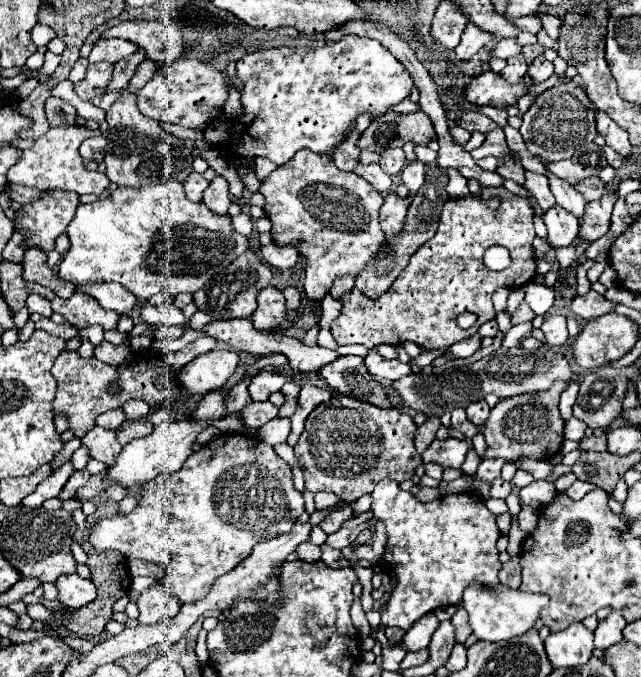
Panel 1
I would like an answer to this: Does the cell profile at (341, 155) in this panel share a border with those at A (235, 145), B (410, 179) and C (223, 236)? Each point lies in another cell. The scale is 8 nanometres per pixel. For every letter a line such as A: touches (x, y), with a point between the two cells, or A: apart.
A: touches (342, 142)
B: apart
C: apart

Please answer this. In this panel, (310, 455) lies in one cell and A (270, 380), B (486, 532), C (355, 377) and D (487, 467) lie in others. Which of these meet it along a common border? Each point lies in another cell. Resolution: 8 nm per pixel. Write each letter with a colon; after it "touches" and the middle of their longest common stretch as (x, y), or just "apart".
A: apart
B: touches (381, 480)
C: touches (365, 401)
D: apart

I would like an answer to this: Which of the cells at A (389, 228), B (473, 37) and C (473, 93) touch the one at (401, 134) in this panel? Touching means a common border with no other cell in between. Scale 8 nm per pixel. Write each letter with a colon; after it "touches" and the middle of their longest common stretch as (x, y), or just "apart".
A: apart
B: apart
C: apart

